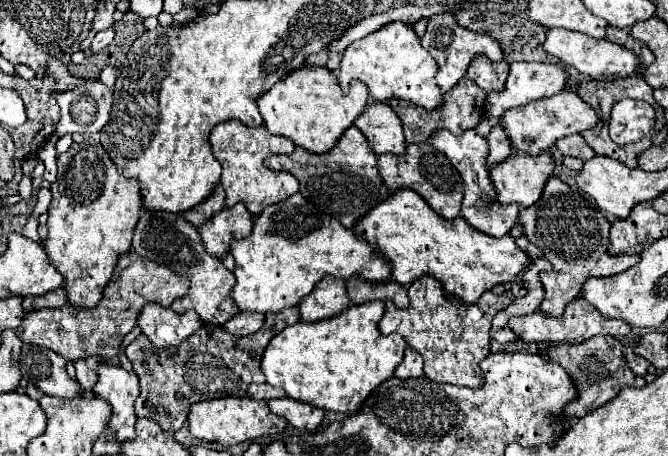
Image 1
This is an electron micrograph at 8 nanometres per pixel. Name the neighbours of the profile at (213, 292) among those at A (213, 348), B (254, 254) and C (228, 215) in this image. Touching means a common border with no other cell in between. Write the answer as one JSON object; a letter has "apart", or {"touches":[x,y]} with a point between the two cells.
{"A":{"touches":[212,322]},"B":{"touches":[231,292]},"C":{"touches":[204,247]}}

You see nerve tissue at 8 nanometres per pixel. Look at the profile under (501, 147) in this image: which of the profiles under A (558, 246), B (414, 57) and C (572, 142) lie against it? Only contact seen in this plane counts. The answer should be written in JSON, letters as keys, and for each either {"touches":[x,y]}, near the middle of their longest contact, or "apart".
{"A":"apart","B":"apart","C":"apart"}

